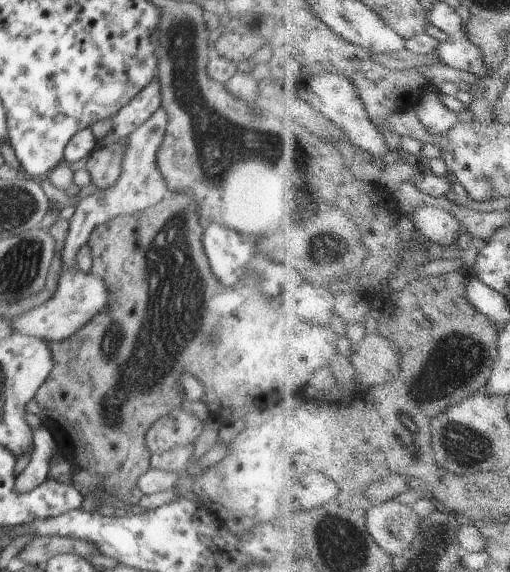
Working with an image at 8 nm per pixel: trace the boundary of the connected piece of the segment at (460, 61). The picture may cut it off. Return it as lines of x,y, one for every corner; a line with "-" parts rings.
451,39
440,44
440,58
454,69
474,73
481,79
488,76
494,69
486,65
486,55
473,40

